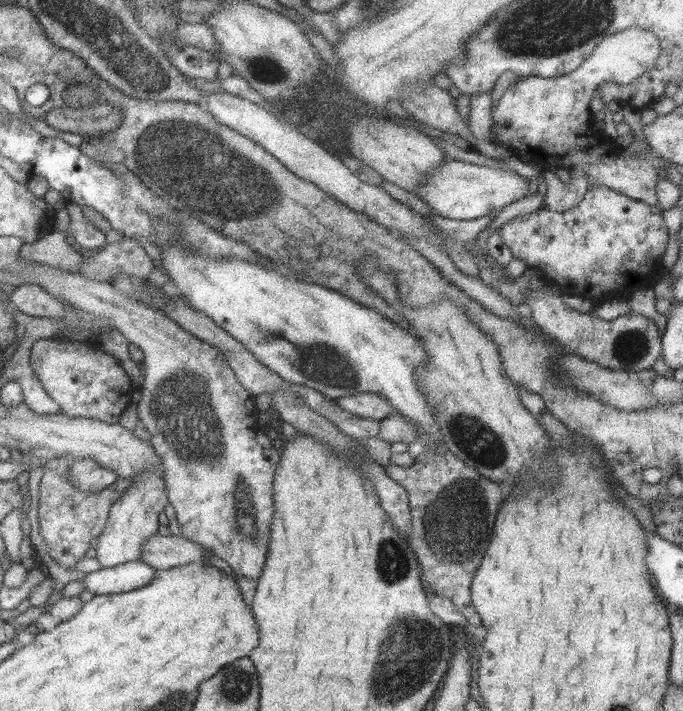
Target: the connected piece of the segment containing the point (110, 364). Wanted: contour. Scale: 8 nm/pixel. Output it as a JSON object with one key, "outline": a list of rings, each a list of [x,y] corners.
{"outline":[[[55,338],[38,340],[32,346],[30,365],[48,396],[56,404],[60,404],[61,413],[69,417],[91,418],[114,424],[119,422],[120,415],[132,403],[131,398],[135,388],[131,378],[124,372],[120,362],[112,354],[104,352],[99,345],[88,346],[85,342],[79,341],[59,342]]]}

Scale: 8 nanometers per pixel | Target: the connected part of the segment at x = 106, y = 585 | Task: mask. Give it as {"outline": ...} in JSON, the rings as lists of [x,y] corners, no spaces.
{"outline":[[[140,560],[98,569],[82,579],[87,595],[118,594],[136,590],[150,582],[156,568]]]}

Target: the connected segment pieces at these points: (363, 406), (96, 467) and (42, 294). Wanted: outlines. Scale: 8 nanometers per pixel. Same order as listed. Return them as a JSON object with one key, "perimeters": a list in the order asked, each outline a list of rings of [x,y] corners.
{"perimeters":[[[[376,392],[355,393],[352,396],[344,396],[336,400],[336,404],[352,414],[381,421],[390,416],[394,410],[394,407],[388,404],[388,400],[380,394],[376,394]]],[[[92,459],[72,460],[72,467],[68,469],[68,481],[72,486],[89,493],[97,493],[110,486],[117,478],[115,473]]],[[[36,284],[18,285],[9,299],[20,312],[30,316],[62,319],[65,315],[65,304]]]]}

